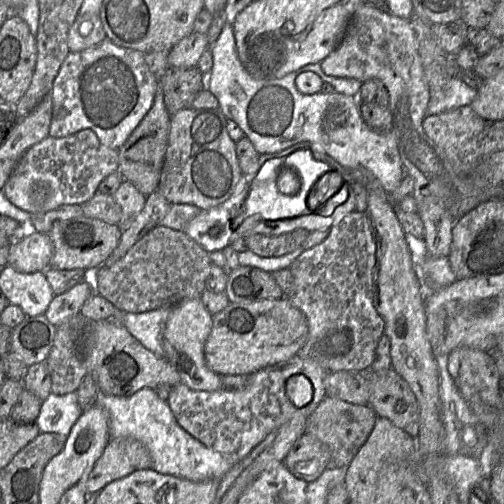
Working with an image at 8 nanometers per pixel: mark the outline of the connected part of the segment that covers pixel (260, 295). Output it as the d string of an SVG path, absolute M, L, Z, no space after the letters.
M240 266L232 270L224 292L231 303L251 303L285 296L273 273L253 266Z

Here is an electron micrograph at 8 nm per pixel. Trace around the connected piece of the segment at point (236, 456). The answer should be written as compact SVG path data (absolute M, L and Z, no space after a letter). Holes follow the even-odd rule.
M296 355L248 375L247 385L242 390L198 391L179 383L171 387L167 402L185 431L205 446L237 463L248 456L270 432L293 416L308 418L326 397L324 379L327 374L315 361ZM294 375L304 375L313 387L313 398L303 408L295 407L286 395L286 383Z

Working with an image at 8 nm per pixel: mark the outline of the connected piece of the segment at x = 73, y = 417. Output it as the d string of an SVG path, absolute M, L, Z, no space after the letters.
M76 391L64 395L50 393L42 402L35 423L40 433L53 432L67 437L81 413Z

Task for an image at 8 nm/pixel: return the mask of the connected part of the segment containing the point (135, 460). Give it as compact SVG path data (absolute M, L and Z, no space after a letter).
M113 438L95 462L86 482L87 496L99 493L108 483L135 470L150 468L149 450L133 438Z

